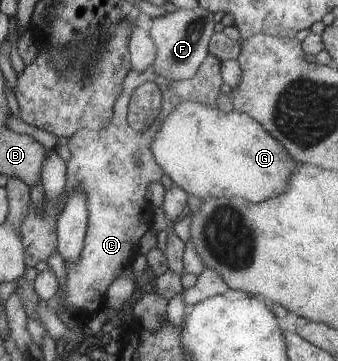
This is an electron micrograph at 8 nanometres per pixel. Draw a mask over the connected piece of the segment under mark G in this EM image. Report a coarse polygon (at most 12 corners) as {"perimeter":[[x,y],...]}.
{"perimeter":[[184,100],[156,164],[188,195],[280,195],[296,164],[244,112]]}

